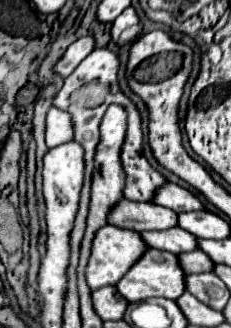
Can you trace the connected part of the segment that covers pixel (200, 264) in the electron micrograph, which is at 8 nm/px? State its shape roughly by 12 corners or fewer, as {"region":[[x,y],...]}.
{"region":[[200,250],[178,254],[184,274],[212,272],[212,260]]}

